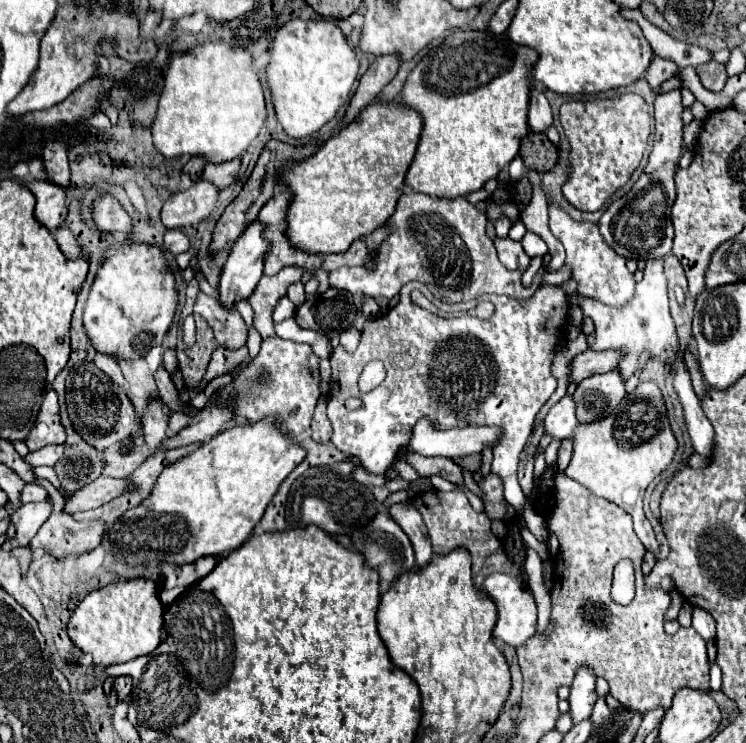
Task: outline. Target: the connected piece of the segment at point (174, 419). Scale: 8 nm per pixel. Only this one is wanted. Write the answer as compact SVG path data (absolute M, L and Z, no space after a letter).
M174 412L168 420L168 436L176 436L182 428L186 428L190 422L190 416L184 412Z

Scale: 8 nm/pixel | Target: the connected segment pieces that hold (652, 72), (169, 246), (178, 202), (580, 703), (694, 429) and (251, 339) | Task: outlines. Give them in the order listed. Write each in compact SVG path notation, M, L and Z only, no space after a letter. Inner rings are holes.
M654 56L652 64L648 66L648 72L644 74L644 78L650 84L650 90L654 94L658 94L662 82L666 82L668 78L672 78L676 72L678 72L678 66L672 60L660 60L658 56Z
M170 230L164 236L164 244L166 244L166 250L170 250L172 254L182 254L182 252L188 252L188 248L190 248L188 236L180 230Z
M206 180L194 182L188 190L172 194L162 208L162 222L166 228L196 226L212 212L220 190Z
M582 664L574 674L574 682L570 686L570 698L568 698L570 716L574 724L578 724L580 720L592 714L592 708L598 698L594 692L594 684L596 684L596 674L586 664Z
M680 364L680 370L676 370L674 388L684 406L684 416L688 422L688 432L690 432L694 450L702 456L710 456L714 448L714 428L698 404L698 396L694 394L694 388L690 382L690 372L684 364Z
M254 328L248 329L247 347L251 359L254 359L258 355L262 344L262 337L259 332Z

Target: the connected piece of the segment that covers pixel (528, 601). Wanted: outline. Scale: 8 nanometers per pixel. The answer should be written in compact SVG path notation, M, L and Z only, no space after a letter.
M496 572L496 574L490 574L482 582L482 590L494 600L494 604L498 608L498 620L494 626L496 638L500 638L504 644L520 646L528 638L534 636L534 632L536 632L536 602L534 602L530 588L520 578L514 578L504 572Z

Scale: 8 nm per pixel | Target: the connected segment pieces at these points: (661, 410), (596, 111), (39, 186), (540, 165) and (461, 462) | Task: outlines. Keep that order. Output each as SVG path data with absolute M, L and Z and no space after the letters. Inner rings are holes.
M638 382L636 390L628 392L626 398L618 404L618 408L612 408L606 418L578 424L572 440L574 452L572 462L566 468L566 476L584 484L594 496L606 498L612 504L624 508L634 518L636 536L658 560L660 544L642 512L642 498L648 484L658 474L662 474L674 460L678 442L670 428L666 404L656 382Z
M622 94L606 100L570 100L560 108L560 122L570 140L570 178L562 186L564 198L578 210L596 212L604 202L620 190L638 168L648 136L650 112L638 94Z
M44 180L26 182L26 186L30 188L30 192L38 200L38 220L50 232L54 232L66 220L66 216L68 216L64 188L52 184L52 182L44 182Z
M530 132L520 146L520 158L528 170L538 174L550 172L558 160L558 148L546 138L546 134Z
M481 454L471 455L463 458L459 457L453 459L453 461L461 467L465 467L468 471L472 473L480 473Z

